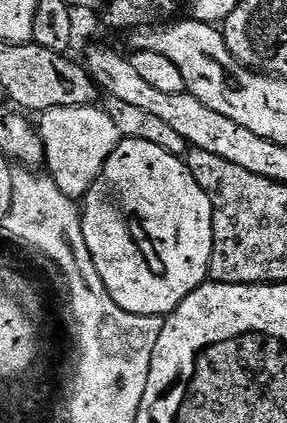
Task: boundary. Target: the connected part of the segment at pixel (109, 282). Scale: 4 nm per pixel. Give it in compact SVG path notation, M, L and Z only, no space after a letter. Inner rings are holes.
M124 139L106 159L102 175L82 198L82 231L94 267L108 293L127 313L139 317L164 317L173 313L190 294L205 284L212 258L212 204L198 187L194 175L181 158L142 143L142 139Z

